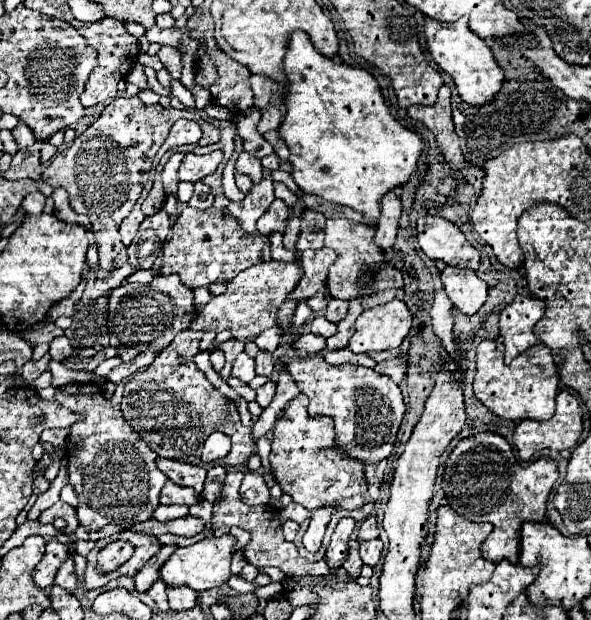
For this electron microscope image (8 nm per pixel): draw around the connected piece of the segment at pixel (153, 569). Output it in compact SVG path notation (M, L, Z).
M169 544L169 546L163 546L153 558L149 558L147 560L147 564L135 574L135 586L137 586L137 590L139 592L147 592L149 588L151 588L151 584L155 582L155 580L159 580L159 570L161 570L161 566L163 566L163 562L167 562L167 558L175 552L175 544Z

